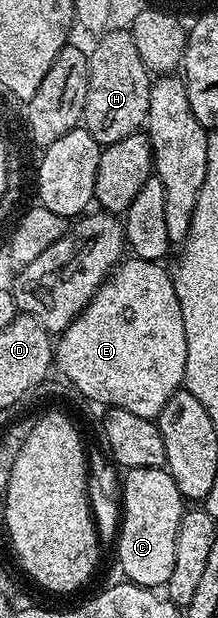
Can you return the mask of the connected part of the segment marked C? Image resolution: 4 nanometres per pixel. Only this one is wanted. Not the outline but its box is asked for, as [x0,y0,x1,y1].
[115,467,183,589]

